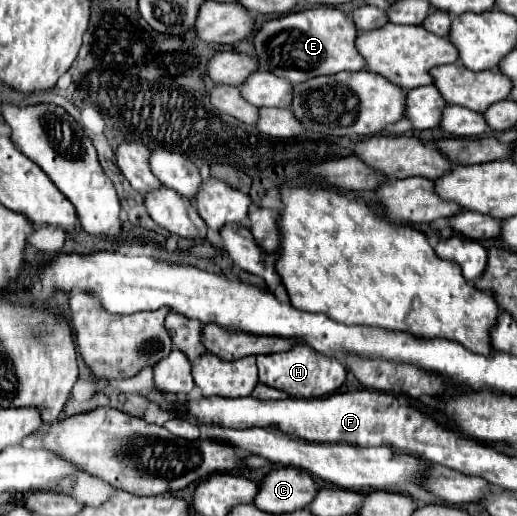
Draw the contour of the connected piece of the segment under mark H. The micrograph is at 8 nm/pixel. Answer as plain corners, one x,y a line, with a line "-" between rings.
295,345
291,351
285,353
271,353
271,355
257,355
257,367
259,367
259,381
285,391
291,397
303,397
303,399
315,399
315,397
327,397
335,393
347,377
347,369
337,357
317,357
313,349
305,349
305,345

